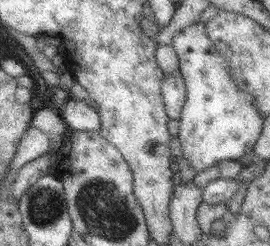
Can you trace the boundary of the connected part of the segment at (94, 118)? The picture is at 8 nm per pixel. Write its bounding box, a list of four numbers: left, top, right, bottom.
[60,95,100,132]

